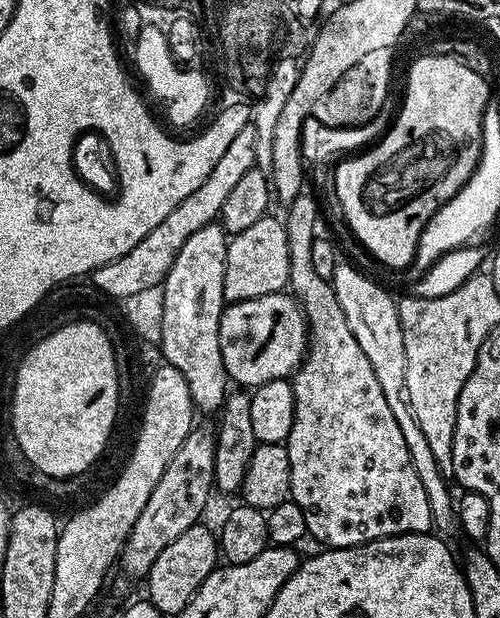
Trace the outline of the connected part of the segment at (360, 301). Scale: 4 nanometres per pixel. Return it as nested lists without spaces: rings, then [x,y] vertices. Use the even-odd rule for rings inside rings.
[[[338,262],[331,280],[335,297],[339,297],[339,309],[343,309],[343,317],[347,317],[347,325],[351,325],[351,333],[355,333],[355,341],[359,341],[367,361],[371,361],[371,369],[375,369],[375,377],[383,388],[383,397],[387,397],[387,405],[391,413],[395,413],[395,421],[399,421],[399,430],[403,433],[403,441],[407,441],[407,453],[411,453],[411,461],[415,465],[415,473],[419,473],[419,481],[423,481],[423,489],[427,493],[427,501],[431,505],[431,517],[436,534],[441,537],[458,534],[457,508],[455,495],[449,492],[445,484],[446,472],[441,470],[435,461],[419,422],[412,412],[407,391],[407,356],[403,339],[403,325],[397,312],[398,300],[389,296],[373,279],[368,279],[352,262]]]

